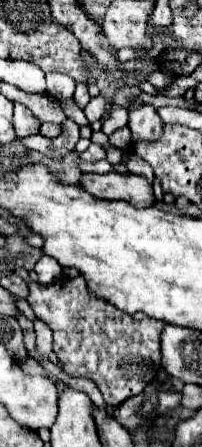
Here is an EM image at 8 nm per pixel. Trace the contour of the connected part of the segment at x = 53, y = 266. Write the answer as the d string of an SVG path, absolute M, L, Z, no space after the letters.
M48 255L40 257L40 261L36 263L34 271L38 273L38 281L40 283L52 283L52 281L56 281L62 275L60 263L54 257L48 257Z

